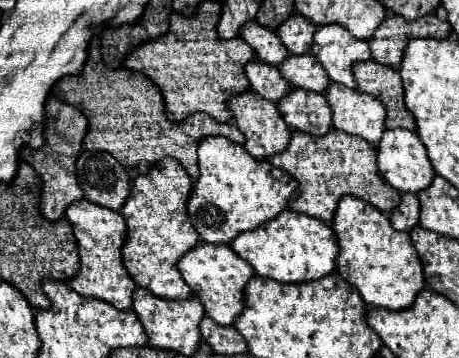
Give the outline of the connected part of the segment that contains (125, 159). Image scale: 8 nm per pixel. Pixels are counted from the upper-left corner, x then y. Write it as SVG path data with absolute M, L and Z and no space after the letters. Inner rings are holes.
M95 41L91 43L89 61L85 63L83 75L61 79L51 95L73 107L79 107L83 115L87 115L89 133L83 141L83 147L89 151L107 151L123 167L137 167L139 163L153 165L165 157L175 157L187 169L189 177L197 181L197 147L201 143L199 139L225 135L233 143L245 143L245 135L237 129L235 123L219 123L205 113L195 113L183 123L171 123L163 111L161 89L155 89L155 83L143 73L137 75L129 69L109 69L103 61L99 61L99 43L95 47Z

